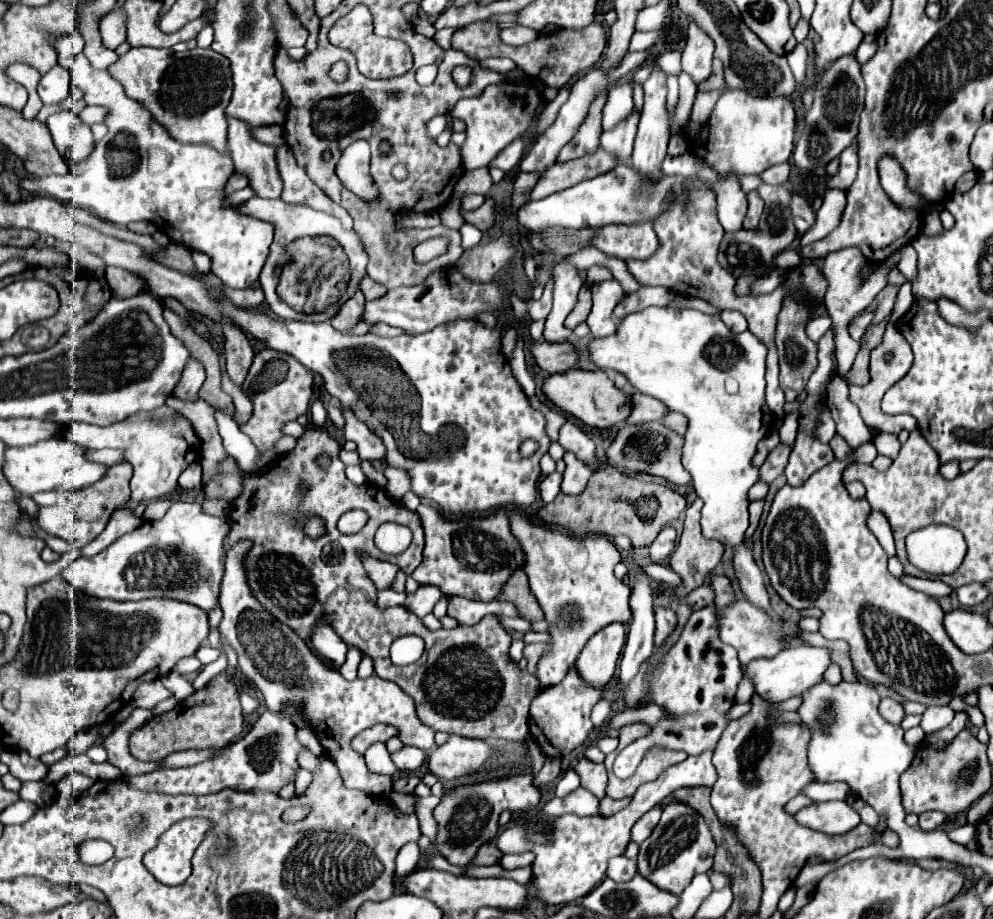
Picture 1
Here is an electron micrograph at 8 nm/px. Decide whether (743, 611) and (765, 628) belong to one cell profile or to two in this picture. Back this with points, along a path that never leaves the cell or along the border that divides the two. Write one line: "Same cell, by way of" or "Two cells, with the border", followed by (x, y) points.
Same cell, by way of (759, 622)

